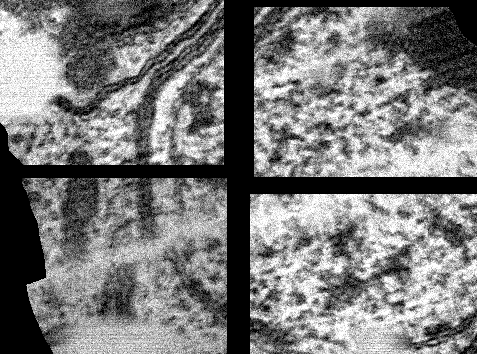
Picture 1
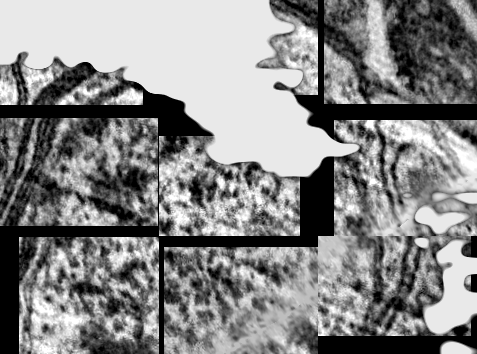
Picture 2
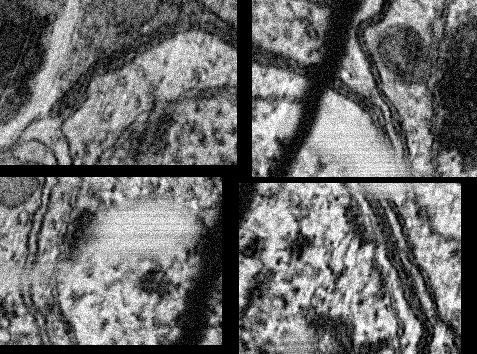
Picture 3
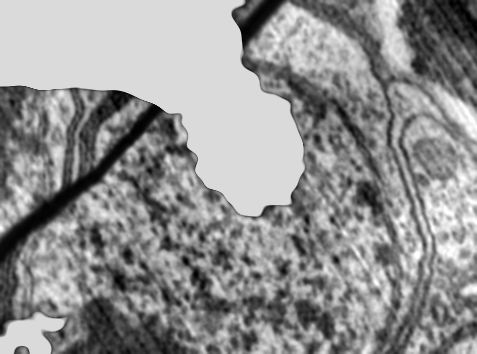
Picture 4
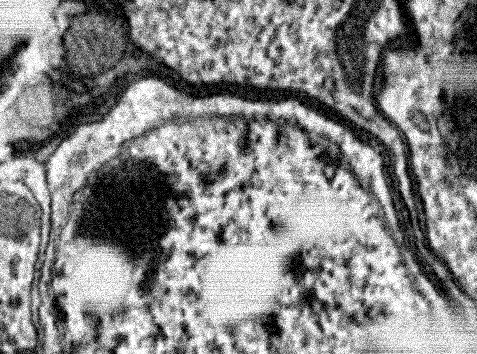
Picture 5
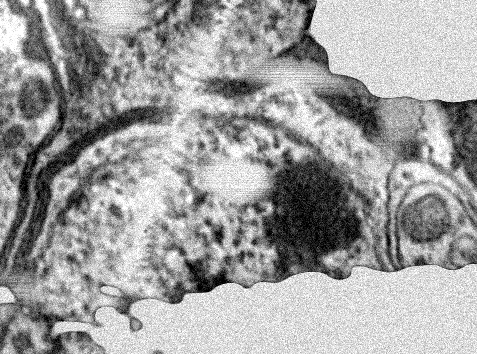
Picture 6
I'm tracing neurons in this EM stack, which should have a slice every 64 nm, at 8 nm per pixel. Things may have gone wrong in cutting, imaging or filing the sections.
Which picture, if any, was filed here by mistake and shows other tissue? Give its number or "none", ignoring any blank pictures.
none

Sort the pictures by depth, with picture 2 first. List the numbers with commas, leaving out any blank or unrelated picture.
2, 4, 1, 3, 6, 5

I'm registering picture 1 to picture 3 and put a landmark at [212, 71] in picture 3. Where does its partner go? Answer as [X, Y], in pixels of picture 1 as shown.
[170, 289]

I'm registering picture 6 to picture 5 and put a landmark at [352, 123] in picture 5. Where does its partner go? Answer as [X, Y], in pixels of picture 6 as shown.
[80, 144]

